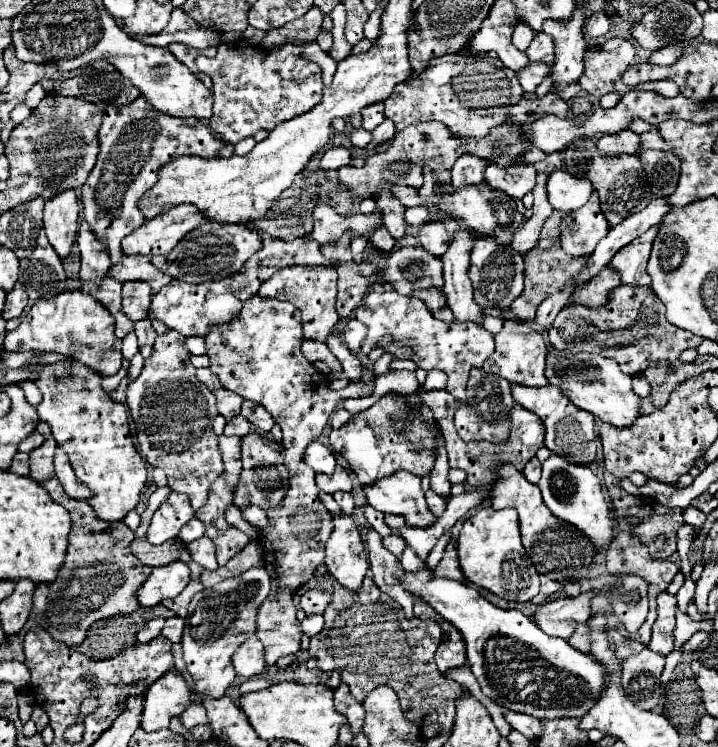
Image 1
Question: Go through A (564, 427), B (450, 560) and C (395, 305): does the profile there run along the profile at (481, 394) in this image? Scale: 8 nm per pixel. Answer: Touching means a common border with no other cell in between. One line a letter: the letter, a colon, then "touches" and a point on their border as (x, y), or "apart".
A: touches (511, 393)
B: apart
C: touches (466, 383)

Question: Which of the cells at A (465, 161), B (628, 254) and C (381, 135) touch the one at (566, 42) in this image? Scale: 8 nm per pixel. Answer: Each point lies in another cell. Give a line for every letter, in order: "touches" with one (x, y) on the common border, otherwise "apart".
A: apart
B: apart
C: apart

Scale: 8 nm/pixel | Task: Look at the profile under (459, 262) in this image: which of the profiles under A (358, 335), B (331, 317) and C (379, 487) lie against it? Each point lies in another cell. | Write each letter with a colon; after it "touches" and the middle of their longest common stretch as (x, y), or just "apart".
A: apart
B: apart
C: apart

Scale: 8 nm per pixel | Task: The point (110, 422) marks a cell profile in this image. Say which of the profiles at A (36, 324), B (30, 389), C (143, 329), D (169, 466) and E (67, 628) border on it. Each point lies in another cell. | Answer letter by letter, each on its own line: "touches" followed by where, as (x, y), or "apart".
A: touches (85, 364)
B: touches (39, 390)
C: apart
D: touches (133, 436)
E: touches (102, 518)

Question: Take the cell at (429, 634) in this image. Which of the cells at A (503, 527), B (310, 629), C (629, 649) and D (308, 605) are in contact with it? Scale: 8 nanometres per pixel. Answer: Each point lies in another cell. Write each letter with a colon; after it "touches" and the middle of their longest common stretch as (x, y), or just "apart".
A: apart
B: touches (323, 626)
C: apart
D: touches (328, 602)

